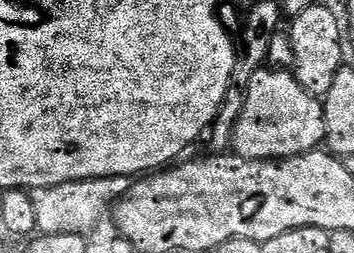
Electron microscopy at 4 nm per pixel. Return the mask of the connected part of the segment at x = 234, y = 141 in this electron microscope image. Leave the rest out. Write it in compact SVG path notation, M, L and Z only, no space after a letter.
M270 67L256 71L243 97L243 112L232 131L231 144L238 156L254 161L278 161L316 152L326 139L323 102L297 83L294 72Z

